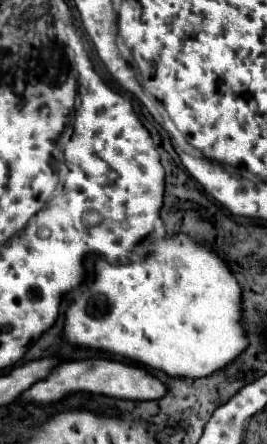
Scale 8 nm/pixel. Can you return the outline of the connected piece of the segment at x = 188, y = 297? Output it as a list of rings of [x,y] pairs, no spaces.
[[[187,235],[169,237],[145,261],[131,265],[97,261],[95,283],[67,309],[65,339],[123,355],[173,377],[207,377],[247,347],[241,327],[241,289],[227,263],[209,247]]]

